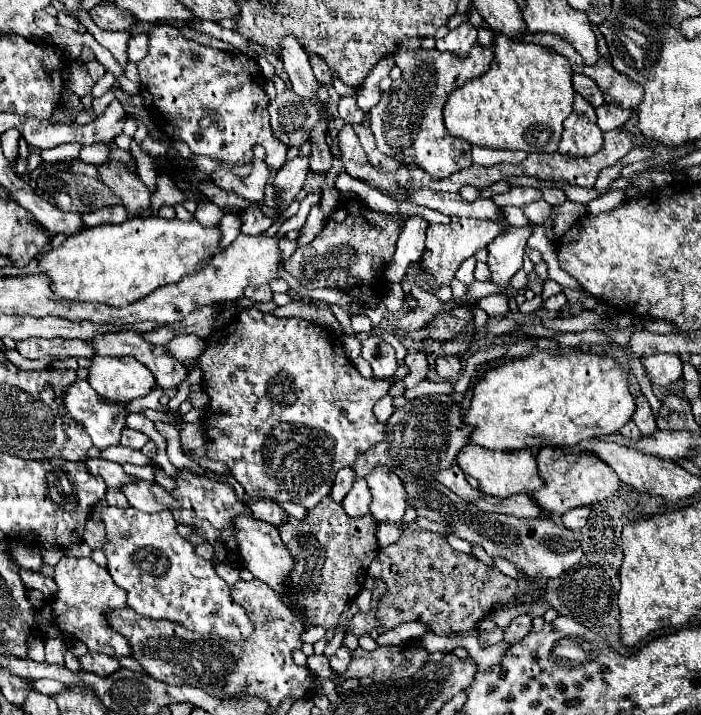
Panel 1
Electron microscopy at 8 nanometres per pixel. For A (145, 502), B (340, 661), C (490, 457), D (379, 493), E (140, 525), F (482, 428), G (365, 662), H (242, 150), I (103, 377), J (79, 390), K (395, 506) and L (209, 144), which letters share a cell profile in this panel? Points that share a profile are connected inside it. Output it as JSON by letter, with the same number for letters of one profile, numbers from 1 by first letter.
{"A":1,"B":2,"C":3,"D":4,"E":5,"F":6,"G":7,"H":8,"I":9,"J":10,"K":4,"L":8}

